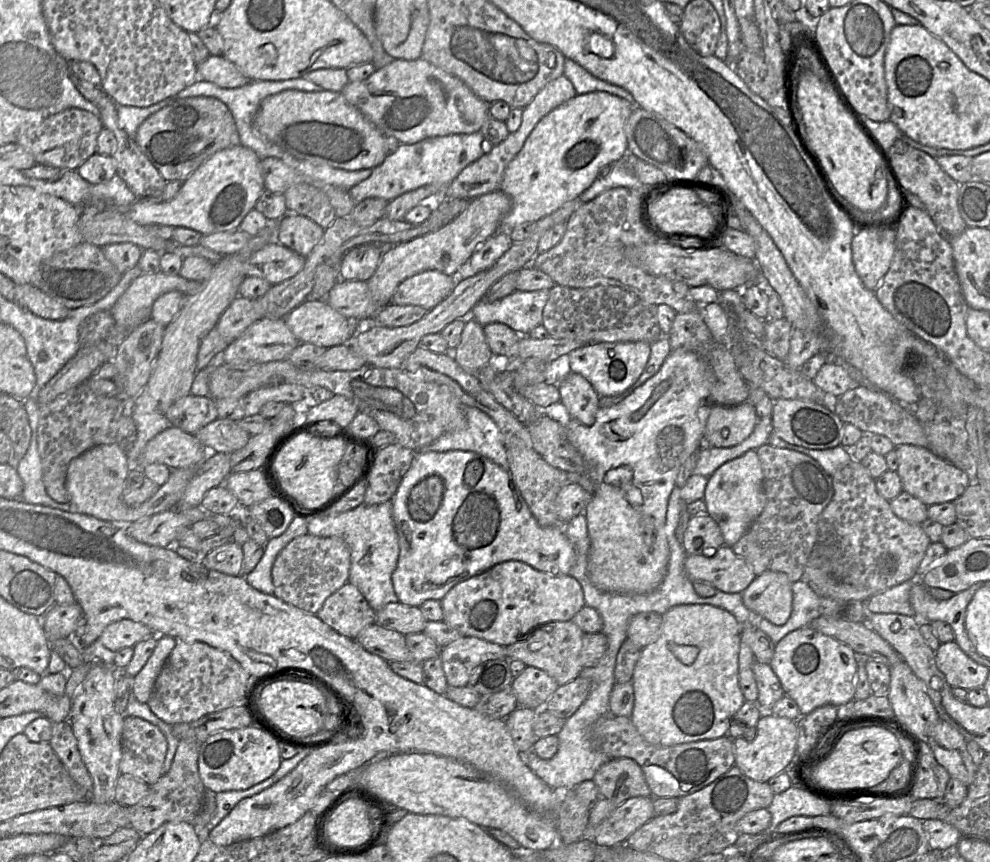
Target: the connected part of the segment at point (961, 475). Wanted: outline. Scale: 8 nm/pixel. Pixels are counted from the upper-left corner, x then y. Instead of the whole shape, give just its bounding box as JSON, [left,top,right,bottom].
[895,444,970,506]

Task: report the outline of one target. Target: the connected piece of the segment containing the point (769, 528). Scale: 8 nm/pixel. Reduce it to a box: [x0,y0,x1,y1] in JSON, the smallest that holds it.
[732,443,832,583]

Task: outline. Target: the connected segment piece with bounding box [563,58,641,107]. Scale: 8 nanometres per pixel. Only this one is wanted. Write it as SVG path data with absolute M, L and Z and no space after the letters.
M565 59L563 75L572 83L577 94L603 91L627 100L633 107L641 107L627 90L593 76L571 59Z

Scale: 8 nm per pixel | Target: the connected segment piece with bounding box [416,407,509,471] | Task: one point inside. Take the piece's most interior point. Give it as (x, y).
(481, 435)

